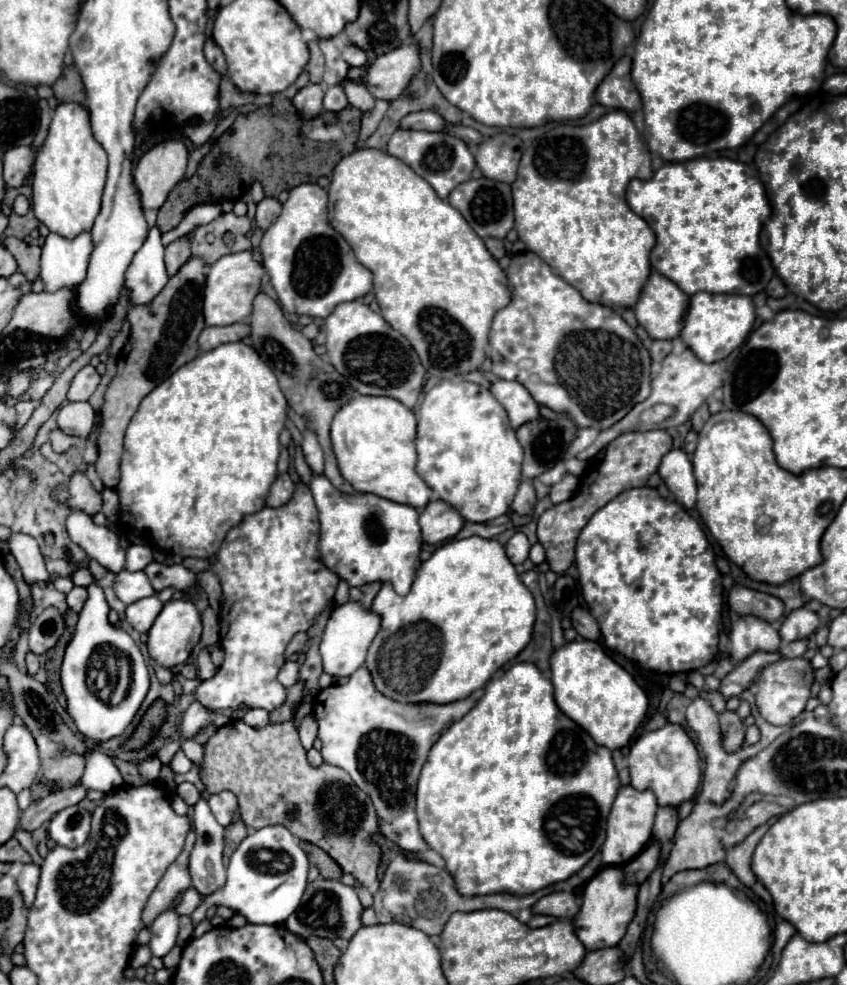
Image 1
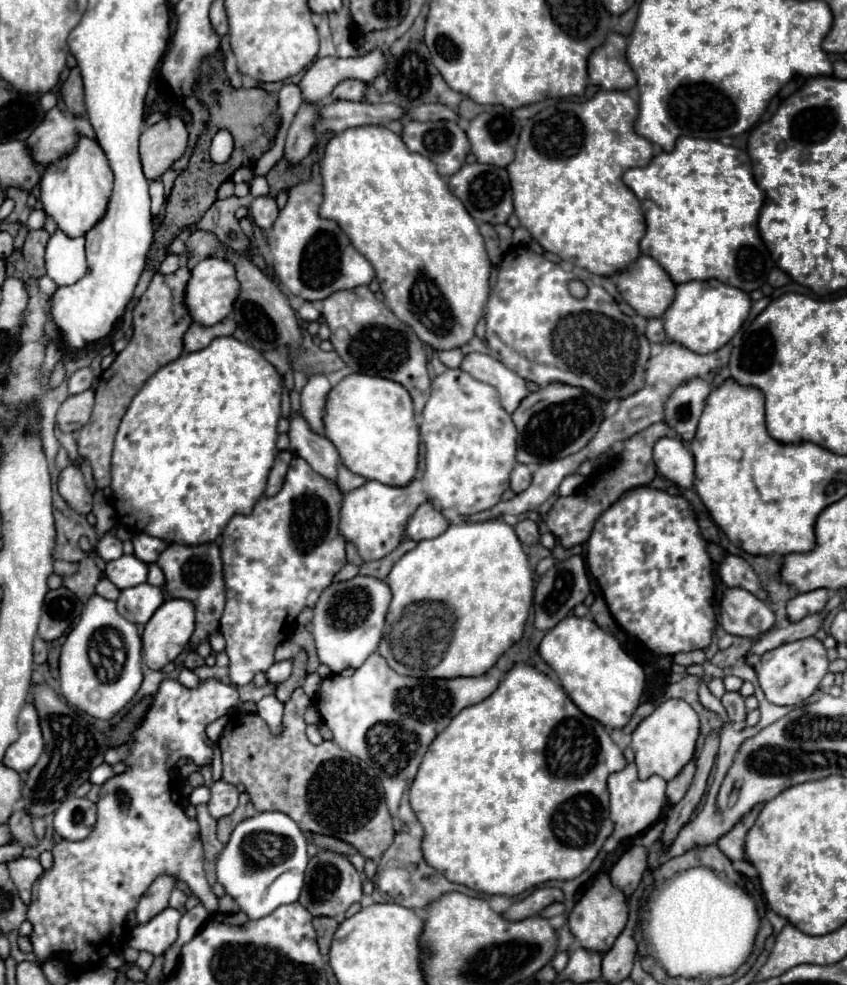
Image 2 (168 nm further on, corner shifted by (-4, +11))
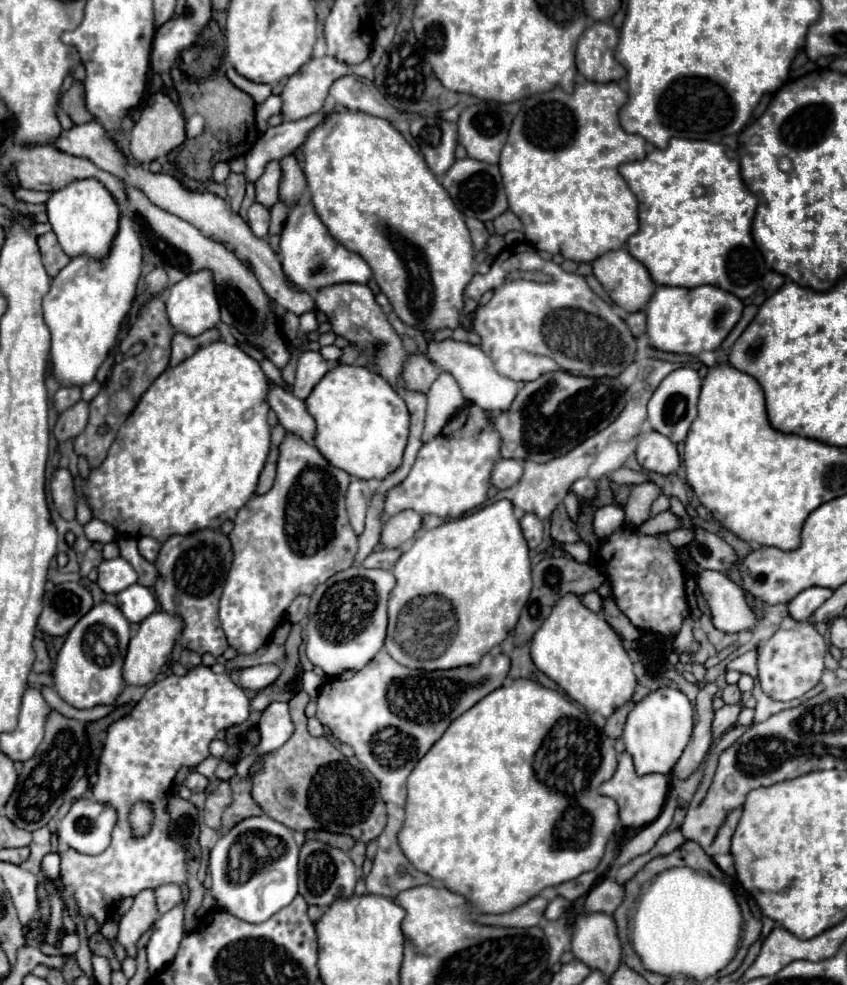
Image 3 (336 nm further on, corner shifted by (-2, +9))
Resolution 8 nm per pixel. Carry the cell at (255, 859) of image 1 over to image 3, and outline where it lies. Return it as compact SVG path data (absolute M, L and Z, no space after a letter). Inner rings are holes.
M268 815L240 821L210 851L210 891L216 905L248 923L270 919L298 893L298 849L292 831Z

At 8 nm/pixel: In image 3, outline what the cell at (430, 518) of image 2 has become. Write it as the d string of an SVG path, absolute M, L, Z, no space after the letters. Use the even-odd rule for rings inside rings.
M410 509L400 511L400 513L392 515L388 521L384 521L380 545L386 549L400 547L414 537L414 533L420 529L420 525L422 525L422 517L416 511L410 511Z

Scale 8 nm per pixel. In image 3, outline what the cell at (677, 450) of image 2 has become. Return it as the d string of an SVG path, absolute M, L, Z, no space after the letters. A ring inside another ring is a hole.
M650 431L638 437L636 459L646 471L654 471L662 475L674 473L680 465L676 445L658 431Z

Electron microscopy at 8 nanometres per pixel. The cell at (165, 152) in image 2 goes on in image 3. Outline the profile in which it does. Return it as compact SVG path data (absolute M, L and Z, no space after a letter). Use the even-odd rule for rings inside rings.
M156 93L150 99L150 103L142 109L138 121L134 123L134 127L130 131L130 153L132 153L132 157L138 163L148 165L150 161L154 161L158 157L168 155L184 139L186 139L186 133L184 133L184 115L182 115L180 107L166 93Z

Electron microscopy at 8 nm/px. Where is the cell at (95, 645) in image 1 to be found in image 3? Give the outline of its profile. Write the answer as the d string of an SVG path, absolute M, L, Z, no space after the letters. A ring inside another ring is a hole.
M110 603L94 605L68 633L54 667L54 689L78 709L110 705L124 689L122 663L130 641L130 625L122 611Z

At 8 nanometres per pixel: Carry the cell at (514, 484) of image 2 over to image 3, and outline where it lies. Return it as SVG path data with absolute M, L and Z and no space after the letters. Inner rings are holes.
M500 459L492 469L490 481L496 489L512 487L512 483L516 483L516 479L520 479L522 471L524 471L524 463L520 459Z

